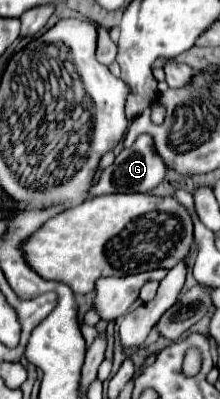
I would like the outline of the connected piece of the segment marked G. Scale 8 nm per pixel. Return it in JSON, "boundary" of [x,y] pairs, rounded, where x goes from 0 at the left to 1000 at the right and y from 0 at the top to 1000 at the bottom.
{"boundary":[[[636,338],[600,368],[564,373],[527,404],[464,429],[455,449],[427,459],[427,479],[409,489],[482,489],[482,484],[673,484],[745,449],[755,414],[718,378],[700,373],[700,348],[682,338]]]}

